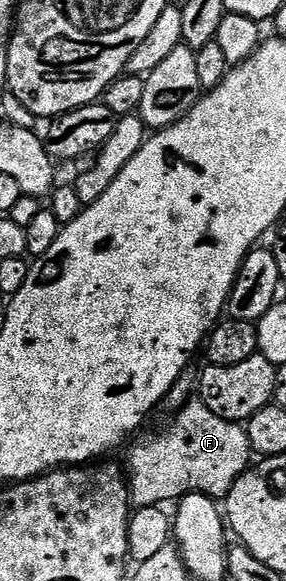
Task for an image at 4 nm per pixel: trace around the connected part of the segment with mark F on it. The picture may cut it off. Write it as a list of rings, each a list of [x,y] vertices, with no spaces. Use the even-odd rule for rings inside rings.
[[[198,400],[187,402],[170,422],[166,431],[145,437],[129,456],[127,475],[132,505],[163,506],[190,493],[224,499],[253,458],[246,429],[240,423],[221,420]]]

